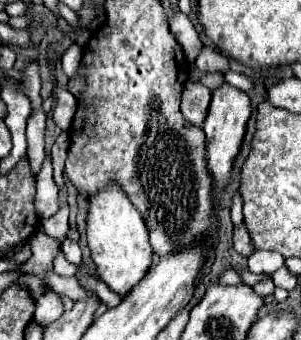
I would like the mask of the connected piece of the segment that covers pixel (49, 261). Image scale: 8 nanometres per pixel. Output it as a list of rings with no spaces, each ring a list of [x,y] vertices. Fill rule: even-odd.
[[[42,231],[35,233],[29,239],[32,256],[16,271],[19,273],[19,270],[26,270],[26,272],[34,273],[41,280],[44,280],[44,273],[53,268],[53,258],[57,255],[58,245],[55,239]]]

